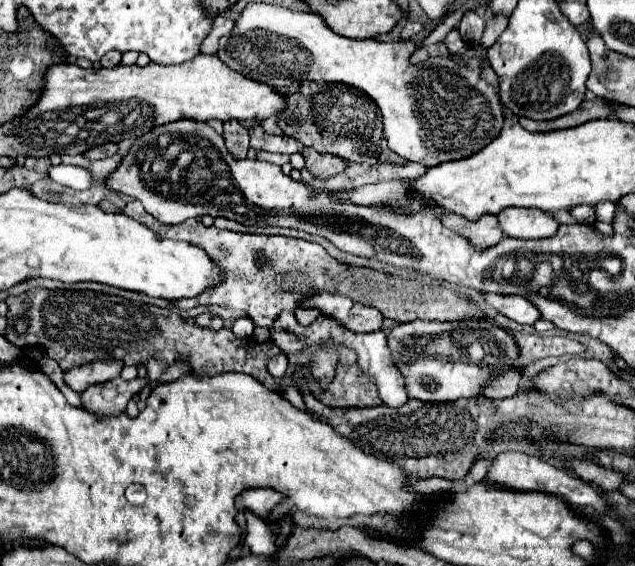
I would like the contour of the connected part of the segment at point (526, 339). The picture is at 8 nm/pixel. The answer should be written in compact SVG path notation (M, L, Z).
M506 329L516 345L518 345L518 361L514 367L528 367L530 363L544 359L544 357L560 357L560 355L580 355L586 351L586 347L574 339L568 337L544 337L538 333L522 333L522 331L512 331Z

